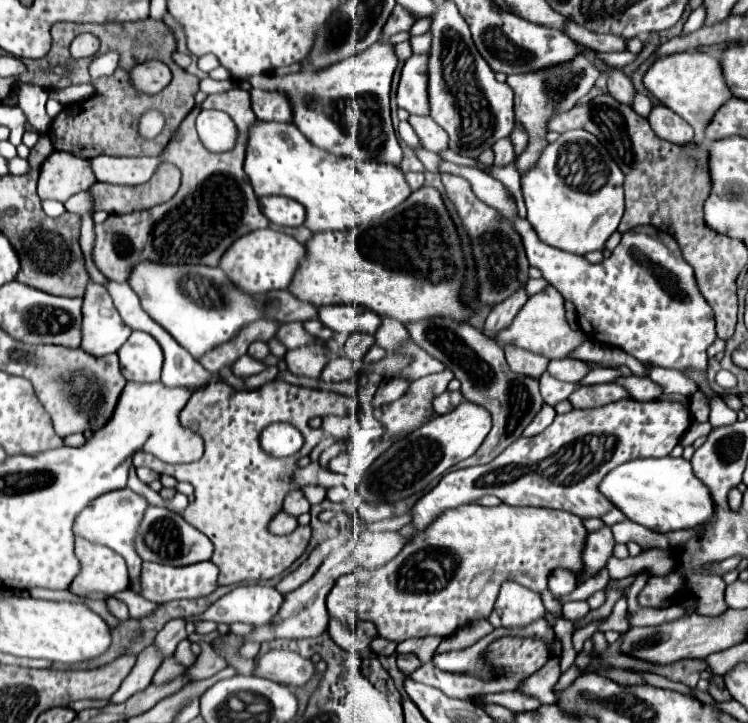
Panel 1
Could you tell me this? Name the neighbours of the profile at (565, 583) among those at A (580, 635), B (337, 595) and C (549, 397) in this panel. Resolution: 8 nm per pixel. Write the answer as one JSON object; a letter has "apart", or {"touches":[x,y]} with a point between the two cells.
{"A":"apart","B":{"touches":[560,568]},"C":"apart"}

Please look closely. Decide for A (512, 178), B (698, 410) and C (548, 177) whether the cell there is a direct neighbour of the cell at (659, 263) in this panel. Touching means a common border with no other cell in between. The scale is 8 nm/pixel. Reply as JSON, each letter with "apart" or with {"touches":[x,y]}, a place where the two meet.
{"A":{"touches":[509,191]},"B":{"touches":[707,403]},"C":{"touches":[551,245]}}

